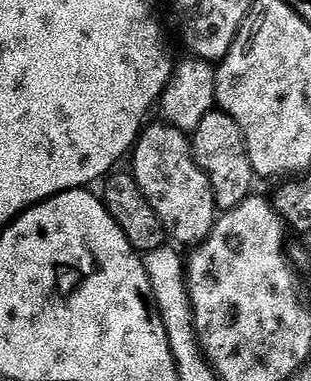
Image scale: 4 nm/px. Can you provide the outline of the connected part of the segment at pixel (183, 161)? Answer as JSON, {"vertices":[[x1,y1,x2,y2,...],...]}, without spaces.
{"vertices":[[157,123,151,128,150,125,143,127,129,157,128,168,169,239,178,246,197,246,210,236,216,223,214,191,206,173,198,169,187,133,168,123]]}

